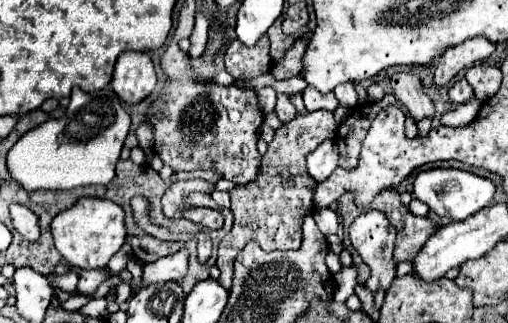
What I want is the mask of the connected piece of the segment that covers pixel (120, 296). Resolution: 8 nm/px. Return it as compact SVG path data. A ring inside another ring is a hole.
M118 283L112 287L114 293L116 293L116 303L124 303L128 301L132 295L134 295L134 283Z

